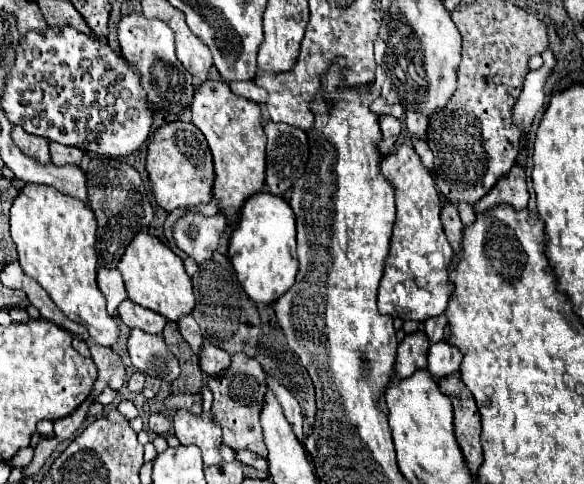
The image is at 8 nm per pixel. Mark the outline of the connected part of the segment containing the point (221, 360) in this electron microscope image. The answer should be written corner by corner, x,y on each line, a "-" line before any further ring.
204,340
204,348
200,354
200,368
214,378
220,378
224,374
224,370
230,364
230,356
224,354
224,350
220,350
218,346
212,346
208,340

